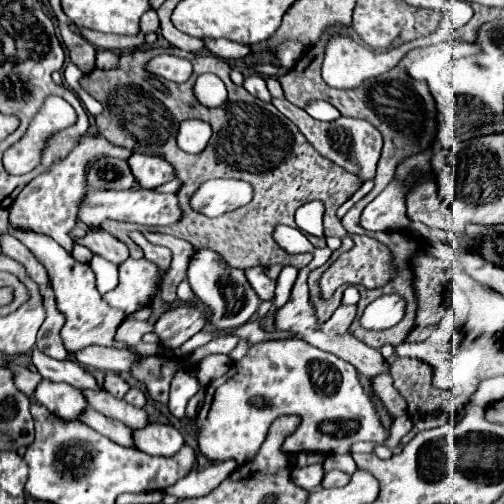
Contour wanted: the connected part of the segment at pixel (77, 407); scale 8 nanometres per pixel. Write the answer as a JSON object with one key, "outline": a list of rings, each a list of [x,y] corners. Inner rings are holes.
{"outline":[[[43,380],[37,386],[35,400],[67,422],[79,420],[79,416],[89,408],[89,402],[81,390],[67,384],[55,384],[49,380]]]}

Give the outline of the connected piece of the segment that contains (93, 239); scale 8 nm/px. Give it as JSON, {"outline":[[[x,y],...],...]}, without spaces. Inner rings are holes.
{"outline":[[[91,230],[89,234],[85,234],[81,240],[77,240],[79,244],[87,246],[91,252],[103,256],[109,262],[119,264],[121,260],[129,258],[127,246],[123,242],[119,242],[117,238],[109,236],[105,230]]]}

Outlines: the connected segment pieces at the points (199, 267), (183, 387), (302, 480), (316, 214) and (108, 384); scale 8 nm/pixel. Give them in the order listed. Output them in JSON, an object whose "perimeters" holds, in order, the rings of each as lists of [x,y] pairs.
{"perimeters":[[[[197,250],[197,256],[193,256],[189,264],[187,280],[195,296],[211,310],[211,324],[215,330],[233,330],[243,326],[257,312],[257,306],[261,302],[247,282],[245,272],[237,268],[231,270],[215,252],[209,250]]],[[[179,368],[171,380],[171,392],[169,392],[169,410],[173,416],[183,418],[185,416],[185,404],[193,394],[197,394],[199,382],[193,380],[183,368]]],[[[311,464],[307,468],[293,468],[291,476],[293,476],[293,482],[305,490],[315,490],[317,486],[321,486],[321,480],[323,480],[323,464]]],[[[312,201],[299,207],[295,213],[295,222],[300,230],[322,237],[323,214],[325,207],[321,201]]],[[[107,372],[107,374],[105,374],[105,384],[103,384],[103,388],[105,388],[107,392],[111,392],[115,398],[123,398],[123,396],[127,394],[127,390],[129,390],[129,384],[127,384],[119,374]]]]}

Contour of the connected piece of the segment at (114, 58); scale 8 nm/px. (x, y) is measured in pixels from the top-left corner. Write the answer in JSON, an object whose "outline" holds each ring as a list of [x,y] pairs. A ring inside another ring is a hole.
{"outline":[[[99,50],[97,52],[97,68],[117,68],[119,62],[119,54],[111,52],[111,50]]]}

